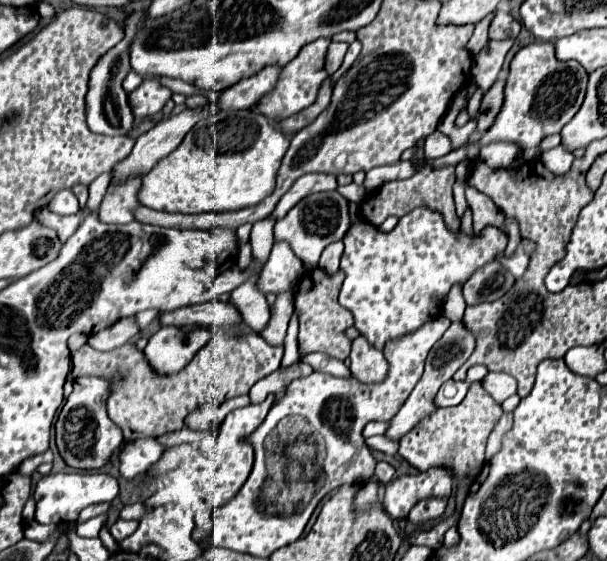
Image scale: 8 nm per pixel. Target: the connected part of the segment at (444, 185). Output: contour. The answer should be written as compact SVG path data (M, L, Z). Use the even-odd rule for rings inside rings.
M424 139L416 143L416 153L414 153L412 161L418 163L418 171L414 173L414 177L402 179L402 181L384 183L384 185L378 187L374 193L368 193L368 195L362 199L362 203L358 205L362 219L368 221L368 223L374 225L374 227L380 227L382 221L384 221L386 217L390 217L390 215L404 217L406 213L410 213L410 211L416 209L416 207L428 207L428 209L434 209L436 213L440 213L440 215L444 217L444 223L446 223L446 227L448 227L452 233L458 233L458 231L460 231L460 219L458 219L458 215L454 213L454 199L452 199L452 185L454 185L454 181L456 181L454 165L446 165L446 167L440 167L440 169L434 169L434 167L426 165Z

